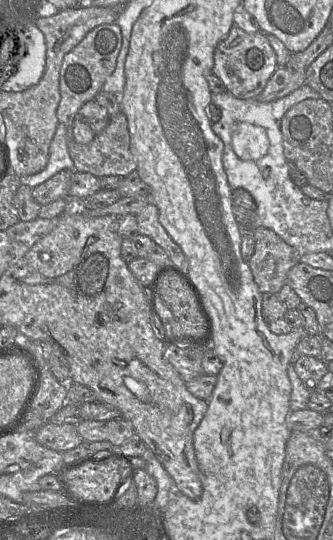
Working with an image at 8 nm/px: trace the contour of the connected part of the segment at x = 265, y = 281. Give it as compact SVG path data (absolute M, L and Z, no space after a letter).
M261 225L254 229L255 251L248 264L261 294L278 294L287 274L300 262L298 251L273 230Z

